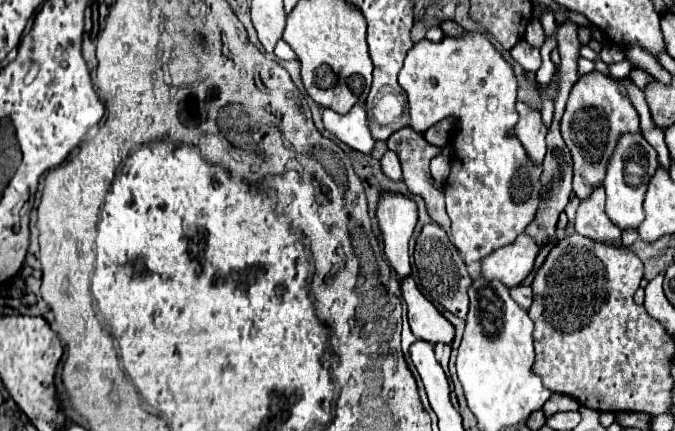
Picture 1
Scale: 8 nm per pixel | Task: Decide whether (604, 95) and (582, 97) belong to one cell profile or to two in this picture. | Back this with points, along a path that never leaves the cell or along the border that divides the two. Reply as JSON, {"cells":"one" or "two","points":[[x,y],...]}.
{"cells":"one","points":[[593,97]]}

